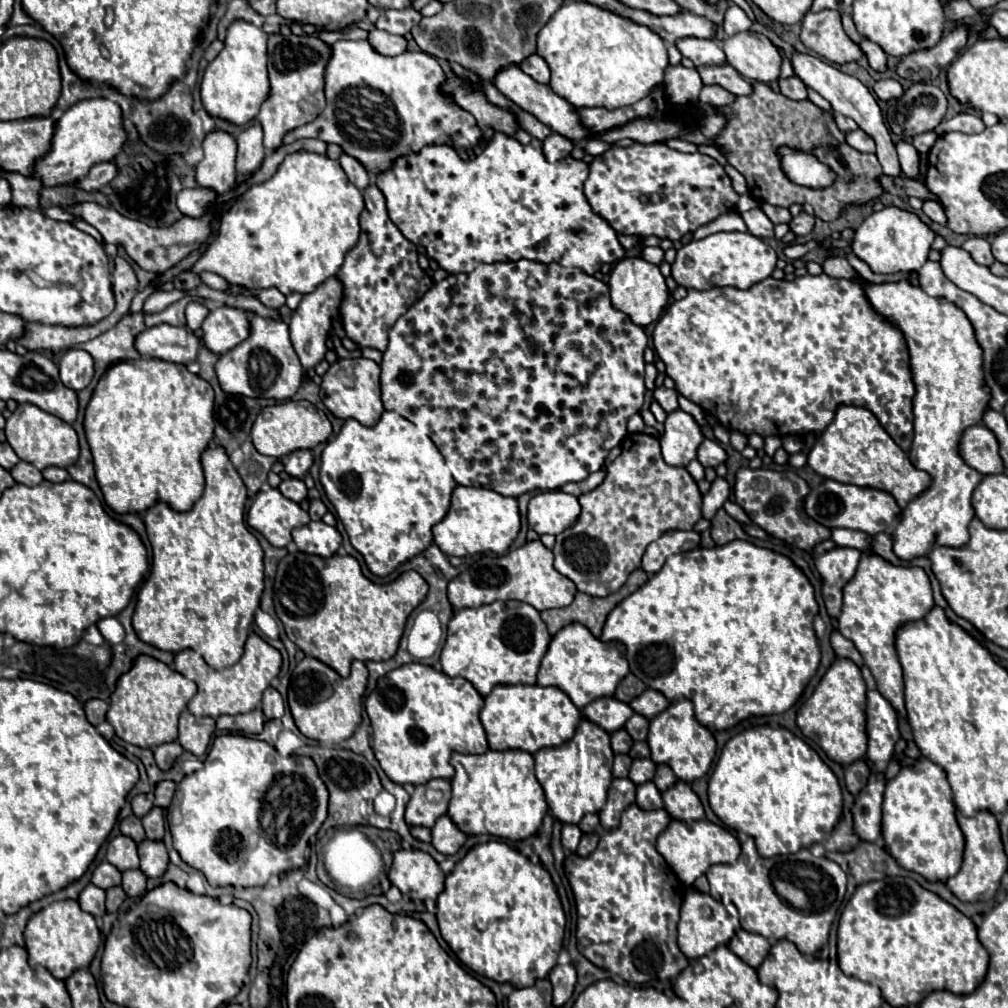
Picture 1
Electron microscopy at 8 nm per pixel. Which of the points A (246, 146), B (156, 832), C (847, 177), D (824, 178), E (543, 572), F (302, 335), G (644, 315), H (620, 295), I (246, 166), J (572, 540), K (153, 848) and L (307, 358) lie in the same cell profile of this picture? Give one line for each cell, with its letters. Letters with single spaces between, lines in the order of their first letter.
A I
B
C
D
E
F L
G H
J
K

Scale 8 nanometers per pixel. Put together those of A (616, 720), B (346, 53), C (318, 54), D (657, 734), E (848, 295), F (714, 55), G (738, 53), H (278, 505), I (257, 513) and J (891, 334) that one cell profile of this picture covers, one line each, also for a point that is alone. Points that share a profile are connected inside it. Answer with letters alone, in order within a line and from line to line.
A
B
C
D
E J
F
G
H I

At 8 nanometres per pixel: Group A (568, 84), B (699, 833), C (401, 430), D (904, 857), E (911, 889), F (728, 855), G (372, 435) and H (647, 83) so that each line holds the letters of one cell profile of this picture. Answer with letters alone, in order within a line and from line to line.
A H
B F
C G
D
E

